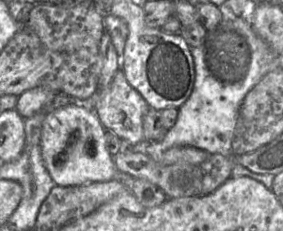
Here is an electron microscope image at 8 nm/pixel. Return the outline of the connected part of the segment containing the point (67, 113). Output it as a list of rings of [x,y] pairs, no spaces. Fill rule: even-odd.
[[[73,103],[45,116],[41,130],[41,155],[55,185],[77,186],[116,179],[119,172],[114,157],[106,148],[105,131],[89,104]]]

